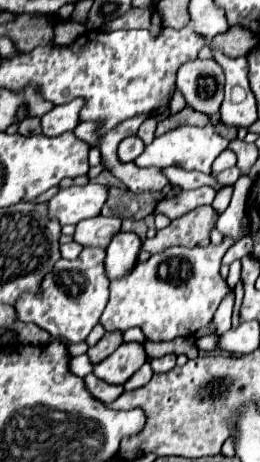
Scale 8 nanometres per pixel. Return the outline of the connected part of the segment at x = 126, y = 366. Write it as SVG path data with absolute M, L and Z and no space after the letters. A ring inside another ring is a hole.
M122 343L110 357L94 367L94 375L110 385L124 385L142 365L146 353L140 343Z

